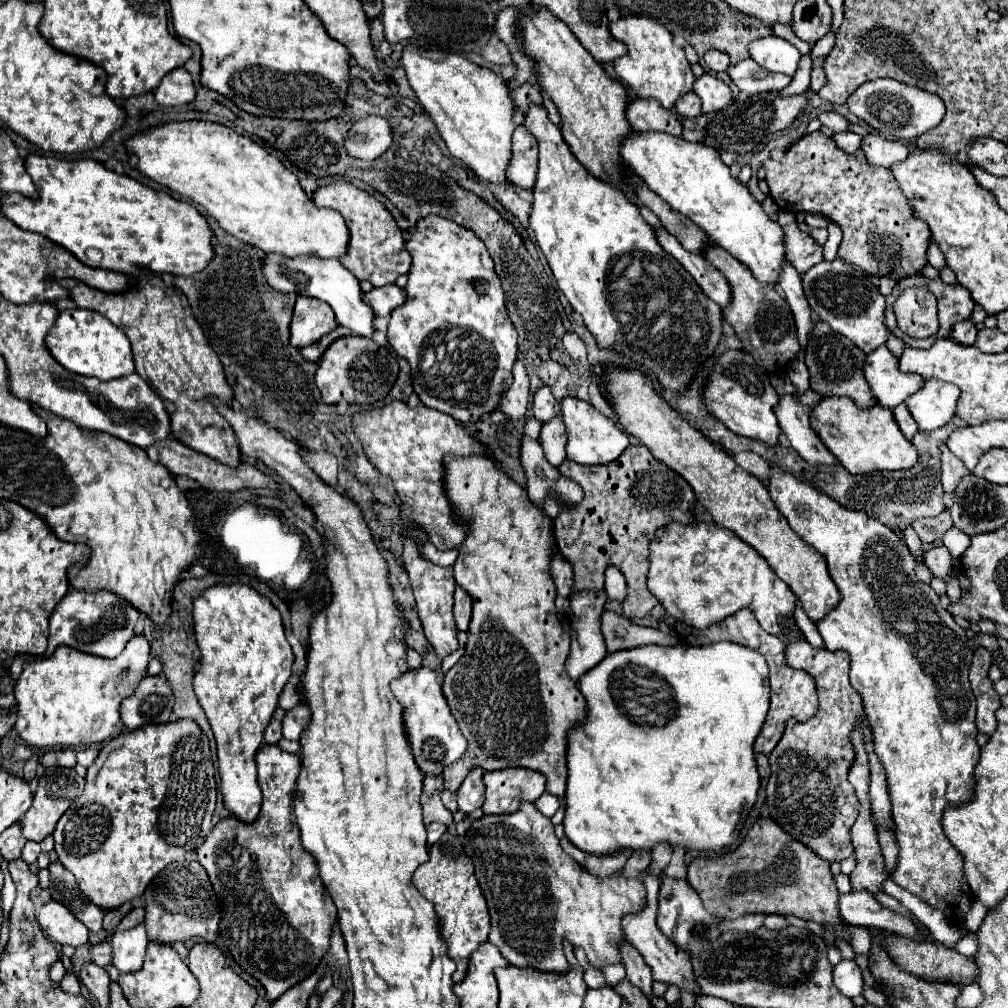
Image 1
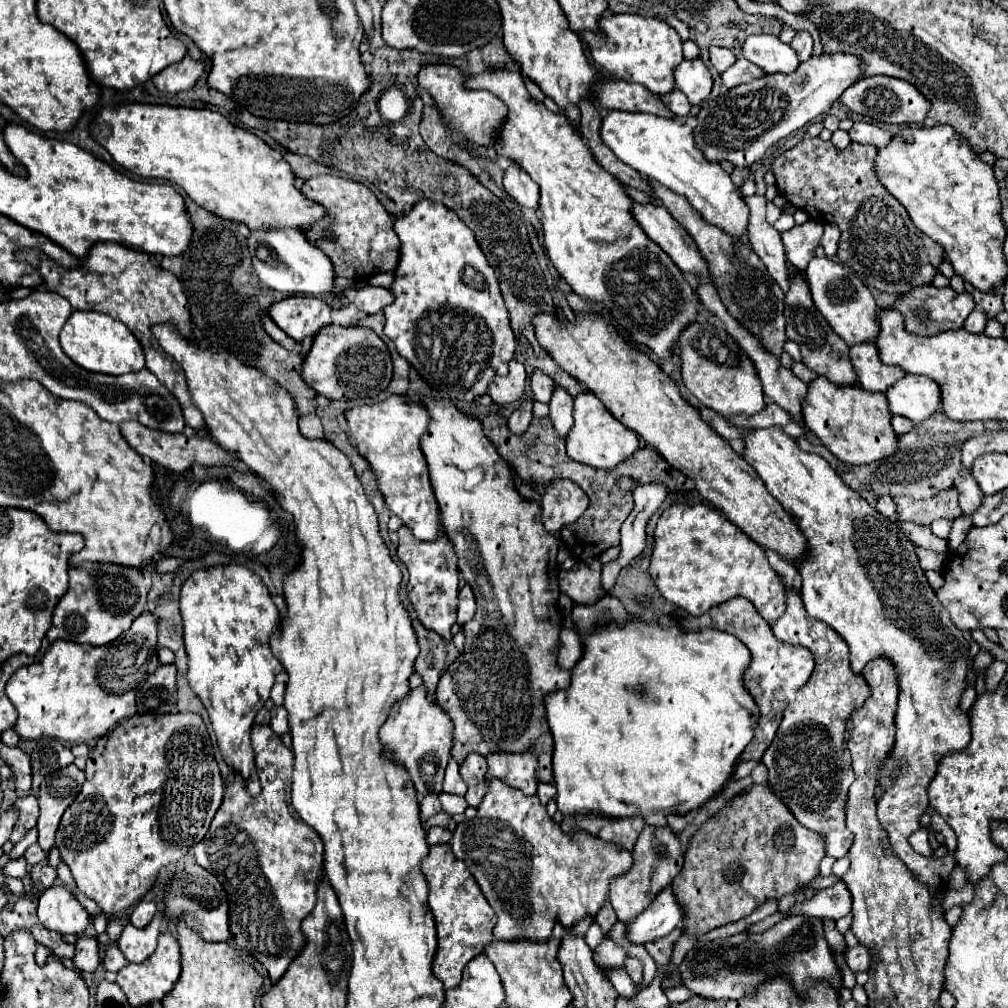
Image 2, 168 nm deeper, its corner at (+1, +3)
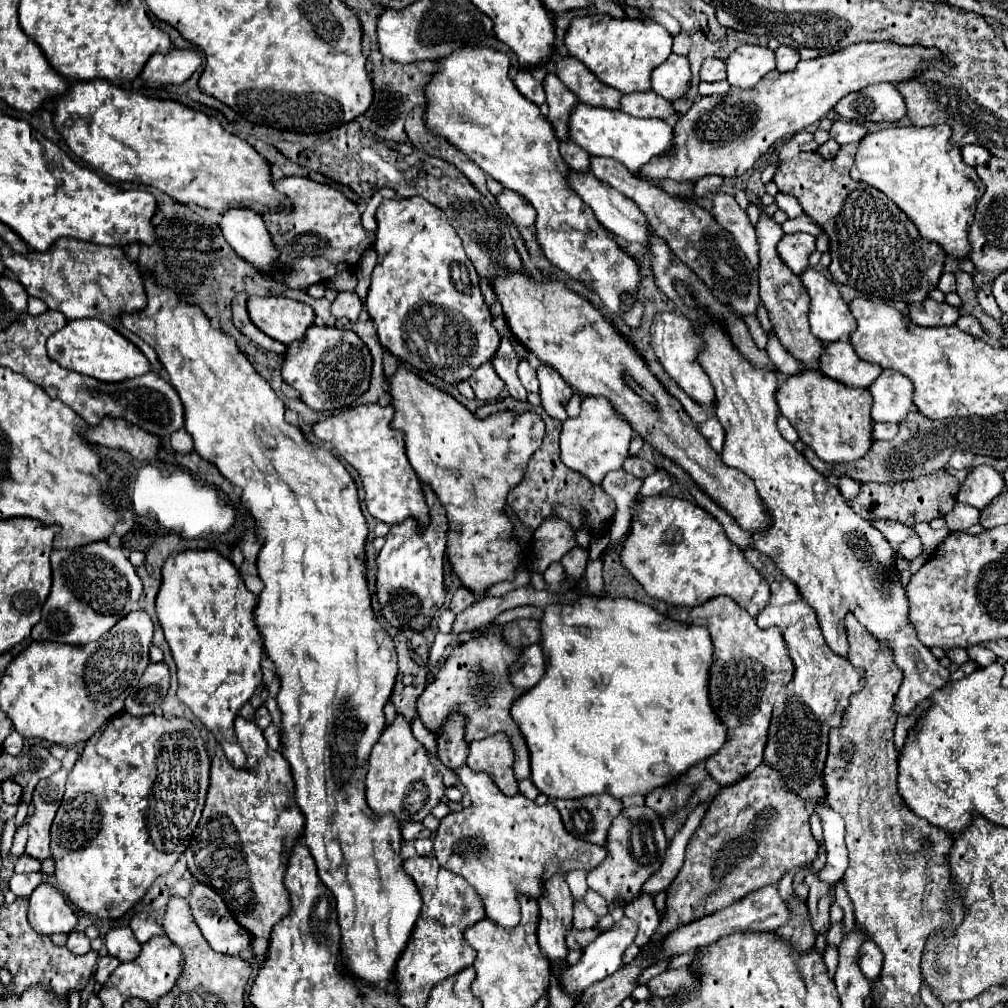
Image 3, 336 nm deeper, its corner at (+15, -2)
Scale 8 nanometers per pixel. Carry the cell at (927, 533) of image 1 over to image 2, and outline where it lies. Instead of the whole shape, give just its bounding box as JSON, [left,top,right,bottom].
[892,487,962,525]

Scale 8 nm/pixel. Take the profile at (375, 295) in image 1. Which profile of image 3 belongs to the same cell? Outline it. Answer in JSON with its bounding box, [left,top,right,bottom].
[332,292,362,322]

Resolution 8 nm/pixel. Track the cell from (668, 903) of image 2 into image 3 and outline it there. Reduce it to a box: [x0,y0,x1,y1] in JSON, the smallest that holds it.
[562,918,638,994]

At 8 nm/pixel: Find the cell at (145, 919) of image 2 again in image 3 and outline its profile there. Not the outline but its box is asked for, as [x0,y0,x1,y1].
[130,914,162,942]

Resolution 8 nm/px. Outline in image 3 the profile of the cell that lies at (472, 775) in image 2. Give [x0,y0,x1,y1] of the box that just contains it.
[438,718,468,770]

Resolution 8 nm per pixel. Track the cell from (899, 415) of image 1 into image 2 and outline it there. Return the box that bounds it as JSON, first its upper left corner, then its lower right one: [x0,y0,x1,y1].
[892,415,914,435]

